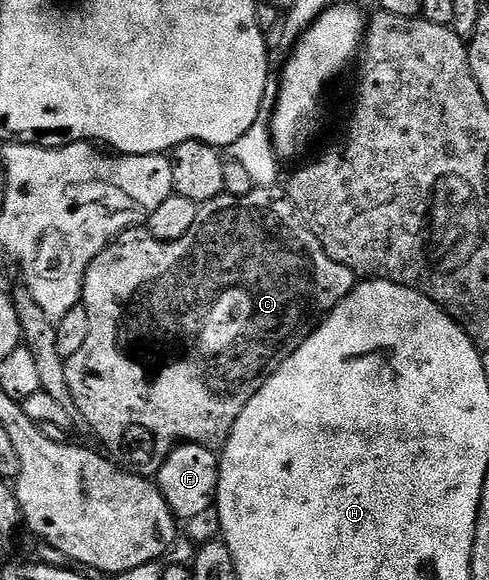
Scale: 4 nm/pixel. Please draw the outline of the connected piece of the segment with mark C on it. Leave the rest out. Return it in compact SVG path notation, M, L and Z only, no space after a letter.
M255 187L243 197L223 195L205 201L198 206L196 223L192 223L186 234L175 241L158 241L145 227L125 229L104 247L104 251L100 251L100 255L96 255L96 259L92 259L82 281L80 302L87 313L86 334L80 351L65 362L67 381L79 414L89 425L89 432L94 432L106 444L105 452L119 466L142 475L157 475L164 459L179 443L214 447L225 442L240 411L248 407L252 395L256 395L256 391L260 391L260 387L264 387L274 372L300 348L318 322L353 291L356 284L353 271L326 254L316 235L312 235L312 231L302 222L289 196L278 191L274 187Z

